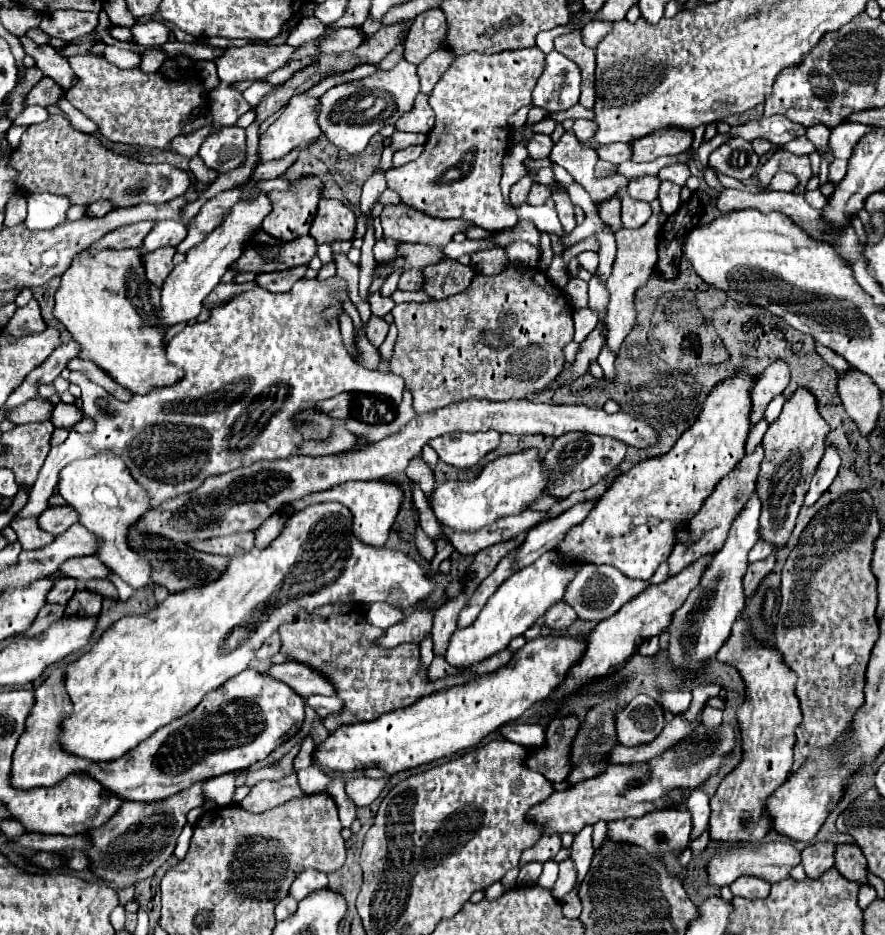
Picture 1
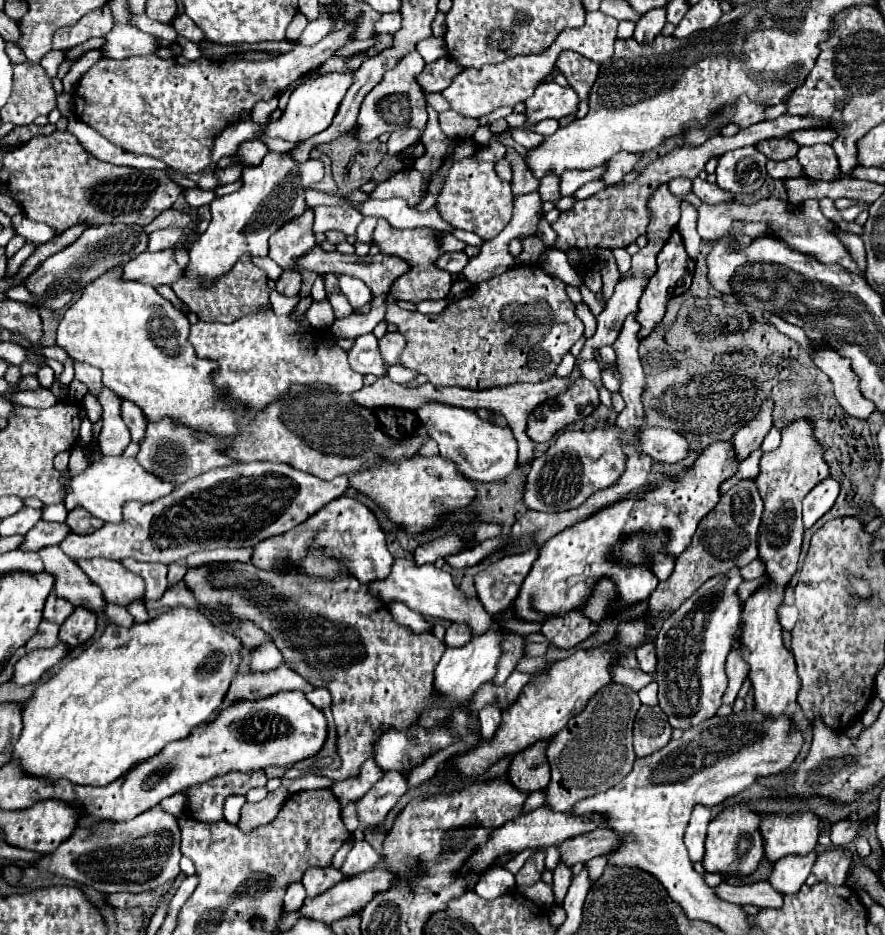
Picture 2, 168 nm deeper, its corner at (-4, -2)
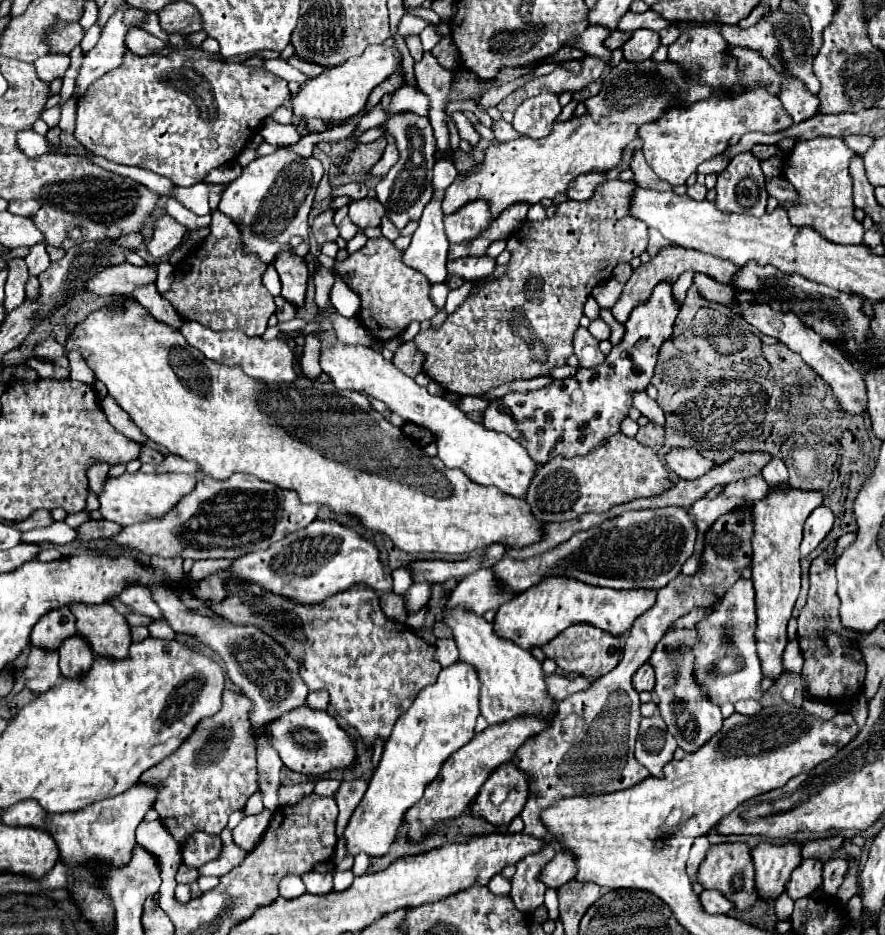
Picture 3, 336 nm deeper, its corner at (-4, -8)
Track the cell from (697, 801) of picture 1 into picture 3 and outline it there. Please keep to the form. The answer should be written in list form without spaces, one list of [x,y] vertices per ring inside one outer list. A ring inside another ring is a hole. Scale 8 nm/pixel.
[[[698,836],[692,844],[692,850],[690,850],[690,858],[688,858],[688,874],[694,876],[698,872],[698,866],[700,862],[704,860],[706,856],[706,850],[710,848],[710,842],[708,842],[708,836]]]

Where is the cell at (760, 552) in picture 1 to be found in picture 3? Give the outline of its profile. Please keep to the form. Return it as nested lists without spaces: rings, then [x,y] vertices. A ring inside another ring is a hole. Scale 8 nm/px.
[[[738,580],[726,596],[716,600],[716,612],[706,620],[696,624],[698,630],[698,644],[696,652],[696,678],[704,684],[708,696],[722,706],[724,702],[738,702],[738,700],[760,700],[760,660],[756,654],[756,612],[754,612],[754,584],[752,580]]]

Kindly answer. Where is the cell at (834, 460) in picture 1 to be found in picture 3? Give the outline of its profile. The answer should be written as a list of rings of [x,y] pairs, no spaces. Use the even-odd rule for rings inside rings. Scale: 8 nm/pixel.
[[[820,504],[818,508],[814,508],[814,512],[808,516],[804,524],[804,540],[800,544],[800,554],[802,556],[810,554],[824,540],[832,524],[834,524],[834,512],[830,506]]]

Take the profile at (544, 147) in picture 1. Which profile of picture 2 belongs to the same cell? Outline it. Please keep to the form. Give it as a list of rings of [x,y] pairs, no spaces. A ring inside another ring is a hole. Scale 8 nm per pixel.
[[[514,128],[512,138],[528,150],[530,150],[530,146],[538,146],[538,142],[542,142],[542,134],[536,134],[536,132],[530,132],[524,128]]]

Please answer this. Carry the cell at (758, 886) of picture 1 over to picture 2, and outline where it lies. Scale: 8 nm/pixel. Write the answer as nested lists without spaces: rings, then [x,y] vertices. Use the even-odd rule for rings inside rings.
[[[720,882],[714,892],[718,898],[738,906],[756,904],[760,908],[780,908],[784,904],[784,894],[774,890],[768,882],[756,882],[748,886],[730,886],[728,882]]]

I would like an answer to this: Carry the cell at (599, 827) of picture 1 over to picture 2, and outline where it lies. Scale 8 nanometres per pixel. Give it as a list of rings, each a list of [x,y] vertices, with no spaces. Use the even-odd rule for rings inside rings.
[[[602,856],[592,858],[592,860],[586,864],[586,868],[588,868],[590,882],[594,884],[594,882],[596,882],[596,880],[602,876],[602,872],[604,872],[604,868],[606,868],[606,858],[602,858]]]

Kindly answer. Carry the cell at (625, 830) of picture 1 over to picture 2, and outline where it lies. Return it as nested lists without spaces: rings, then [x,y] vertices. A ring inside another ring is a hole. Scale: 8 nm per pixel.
[[[596,828],[588,834],[580,834],[570,840],[564,840],[558,846],[560,862],[564,862],[568,868],[578,862],[586,864],[594,856],[606,854],[606,850],[610,850],[610,846],[614,846],[614,834],[610,834],[608,830]]]

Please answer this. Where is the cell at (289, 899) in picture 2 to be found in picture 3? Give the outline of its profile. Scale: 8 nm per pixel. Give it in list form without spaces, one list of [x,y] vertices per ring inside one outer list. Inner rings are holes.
[[[286,876],[280,882],[280,896],[284,896],[284,898],[298,898],[304,892],[306,892],[304,884],[302,884],[302,880],[298,876]]]

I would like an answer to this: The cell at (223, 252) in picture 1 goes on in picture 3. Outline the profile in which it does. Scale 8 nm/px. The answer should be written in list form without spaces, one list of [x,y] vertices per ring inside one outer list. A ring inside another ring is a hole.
[[[276,150],[270,156],[252,160],[242,170],[242,176],[228,184],[218,204],[218,210],[240,228],[242,250],[256,254],[264,264],[270,264],[276,252],[286,246],[292,236],[302,236],[310,242],[308,214],[322,174],[324,168],[320,160],[312,156],[302,158],[288,150]]]

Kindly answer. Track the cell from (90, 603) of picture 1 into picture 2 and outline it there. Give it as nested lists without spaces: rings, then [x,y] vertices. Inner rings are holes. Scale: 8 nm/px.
[[[74,610],[74,614],[60,626],[60,640],[72,650],[88,642],[96,632],[96,618],[90,610]]]

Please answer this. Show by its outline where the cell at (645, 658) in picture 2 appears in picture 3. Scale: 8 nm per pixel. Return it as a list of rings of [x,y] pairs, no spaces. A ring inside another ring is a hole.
[[[650,662],[642,664],[642,668],[638,668],[638,672],[634,674],[632,682],[634,682],[634,688],[638,692],[642,692],[642,690],[650,692],[654,688],[654,668],[650,668]]]

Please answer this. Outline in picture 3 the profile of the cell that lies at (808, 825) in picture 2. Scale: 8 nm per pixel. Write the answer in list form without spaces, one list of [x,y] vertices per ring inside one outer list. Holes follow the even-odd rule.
[[[760,842],[752,850],[752,860],[756,866],[756,890],[762,898],[774,900],[788,882],[792,870],[802,862],[802,844],[770,844]]]

